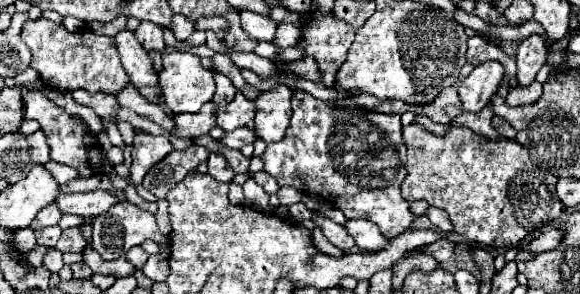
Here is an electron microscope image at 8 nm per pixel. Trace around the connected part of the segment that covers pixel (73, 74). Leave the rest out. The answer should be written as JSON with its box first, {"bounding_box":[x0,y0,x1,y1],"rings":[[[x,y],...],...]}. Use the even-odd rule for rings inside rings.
{"bounding_box":[21,17,129,93],"rings":[[[45,17],[27,21],[21,29],[21,37],[33,55],[31,67],[41,75],[43,83],[53,89],[87,89],[91,93],[115,93],[117,89],[123,89],[129,83],[129,77],[119,61],[113,37],[95,35],[93,31],[69,33],[63,25],[57,25]]]}

